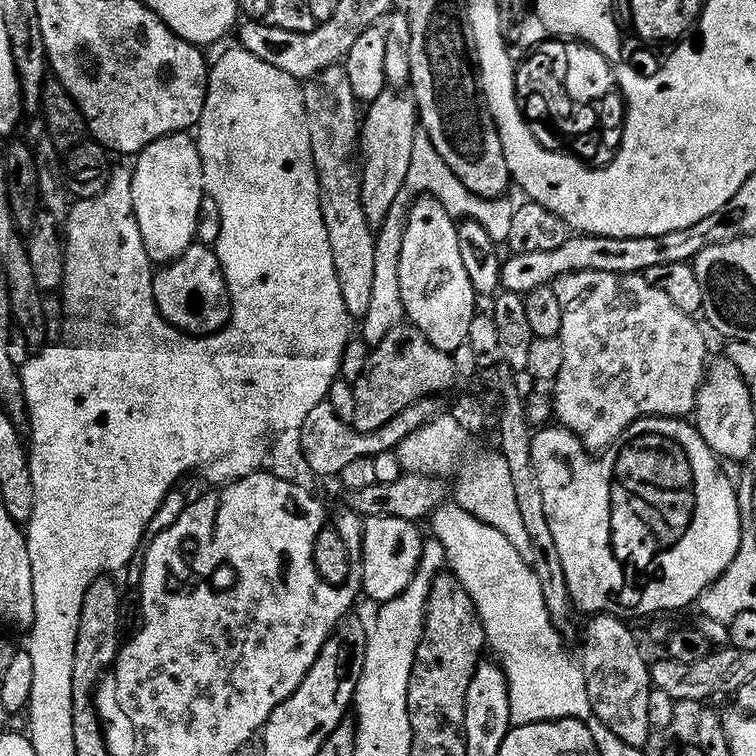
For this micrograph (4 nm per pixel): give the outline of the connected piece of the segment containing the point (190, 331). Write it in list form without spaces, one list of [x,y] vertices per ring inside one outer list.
[[[193,242],[186,254],[165,264],[152,277],[154,302],[165,322],[187,336],[213,336],[221,332],[232,317],[232,299],[220,259],[205,244]]]

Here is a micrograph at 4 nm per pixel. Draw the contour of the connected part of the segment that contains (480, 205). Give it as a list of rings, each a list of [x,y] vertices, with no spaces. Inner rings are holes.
[[[422,130],[417,131],[414,138],[414,158],[410,158],[410,174],[406,174],[404,186],[409,197],[433,196],[438,202],[442,202],[442,206],[446,206],[446,210],[454,218],[478,222],[478,226],[484,227],[486,234],[490,234],[497,246],[503,245],[510,238],[510,225],[514,222],[517,205],[511,204],[508,198],[487,200],[466,190],[466,186],[462,186],[454,170],[450,170],[450,166],[442,162],[442,154],[434,150],[430,138]]]

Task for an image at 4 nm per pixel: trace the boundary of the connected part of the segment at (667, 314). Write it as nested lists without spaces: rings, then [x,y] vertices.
[[[574,272],[558,278],[554,287],[558,294],[558,302],[562,305],[562,330],[559,338],[562,342],[563,361],[562,374],[558,374],[558,378],[554,382],[556,394],[554,393],[551,397],[552,411],[559,427],[572,431],[589,454],[605,452],[631,424],[647,416],[688,418],[695,413],[696,395],[704,384],[710,355],[708,356],[708,344],[704,341],[705,329],[703,327],[700,329],[695,324],[697,321],[693,317],[678,310],[678,306],[674,306],[674,302],[670,302],[670,298],[666,298],[666,294],[662,294],[662,290],[654,290],[654,286],[650,286],[650,282],[643,275],[623,276],[622,274],[602,274],[601,272]]]

